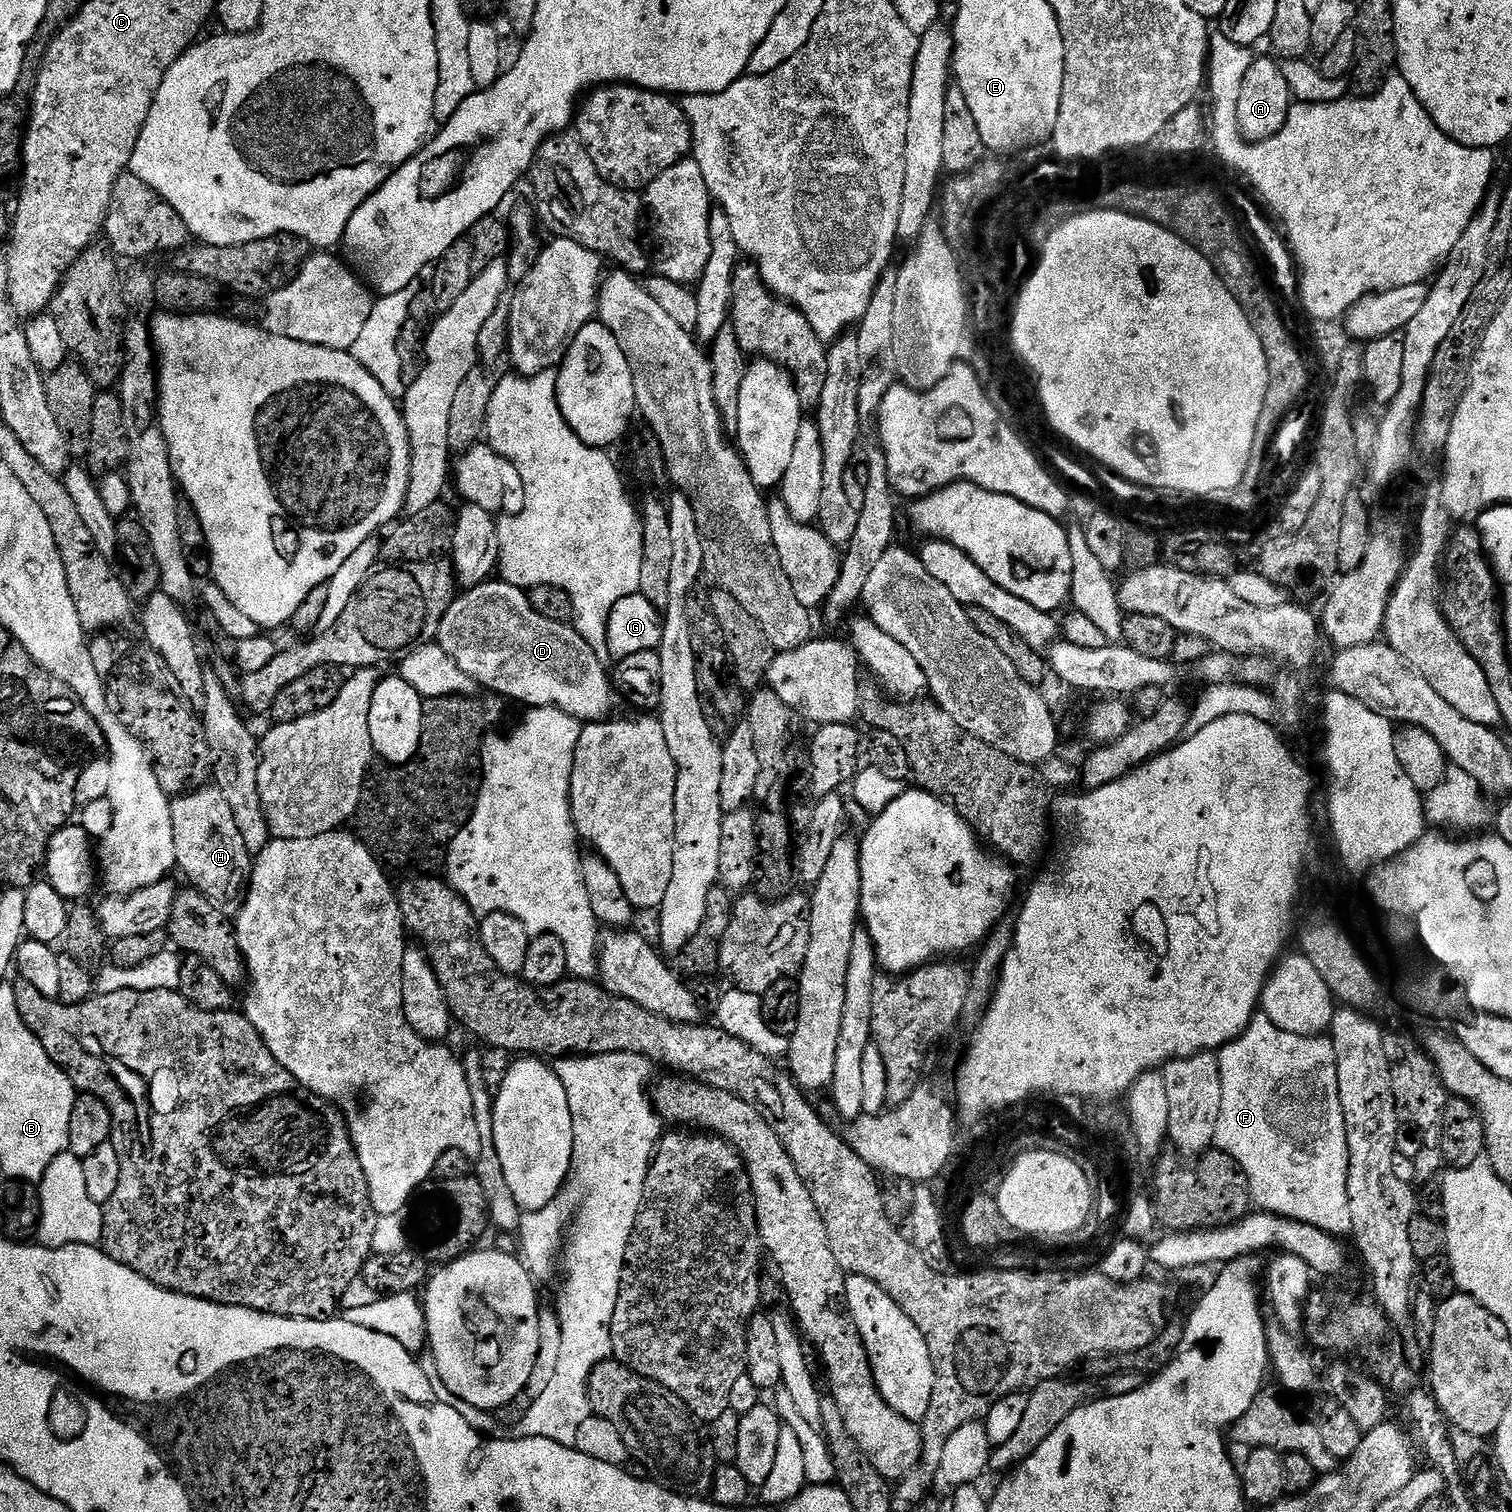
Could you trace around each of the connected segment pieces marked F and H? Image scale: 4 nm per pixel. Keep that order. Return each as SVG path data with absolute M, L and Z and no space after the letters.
M1263 1014L1253 1016L1252 1021L1248 1023L1248 1029L1239 1036L1237 1040L1232 1040L1219 1049L1218 1059L1220 1061L1220 1077L1222 1078L1222 1114L1218 1114L1218 1130L1216 1131L1215 1147L1219 1151L1224 1152L1230 1158L1234 1158L1234 1162L1244 1172L1244 1176L1248 1179L1248 1187L1250 1189L1250 1200L1253 1205L1256 1204L1261 1213L1272 1212L1276 1216L1285 1216L1291 1220L1298 1222L1306 1222L1310 1226L1318 1226L1318 1230L1328 1232L1337 1238L1347 1237L1352 1231L1352 1219L1350 1218L1350 1210L1348 1209L1348 1139L1346 1138L1346 1122L1342 1114L1342 1102L1338 1098L1338 1070L1336 1069L1336 1055L1334 1054L1334 1046L1331 1039L1327 1035L1318 1036L1299 1036L1298 1034L1290 1034L1286 1030L1278 1030L1278 1026L1274 1026L1274 1022L1270 1022L1270 1018L1266 1018Z
M207 785L193 792L177 796L171 804L171 825L174 834L174 854L176 868L184 871L188 880L196 880L195 891L201 892L212 904L221 906L239 905L243 901L246 891L246 881L251 877L254 863L253 853L248 851L246 842L242 838L242 830L234 823L234 810L227 802L226 796L215 785Z

